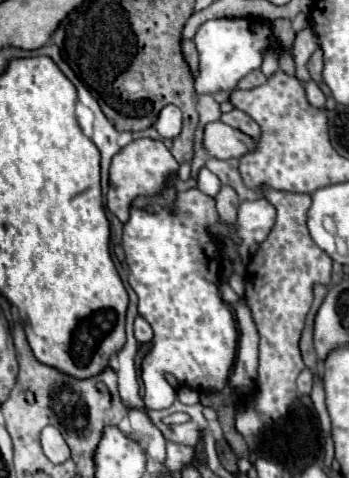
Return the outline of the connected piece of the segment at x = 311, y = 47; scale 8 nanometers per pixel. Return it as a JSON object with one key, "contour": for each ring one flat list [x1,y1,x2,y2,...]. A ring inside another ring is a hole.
{"contour":[[302,29,300,33,296,33,296,41,294,41,294,61,296,61,296,77,300,81,310,81,306,63,310,59,310,55,318,49,318,41,312,29]]}

